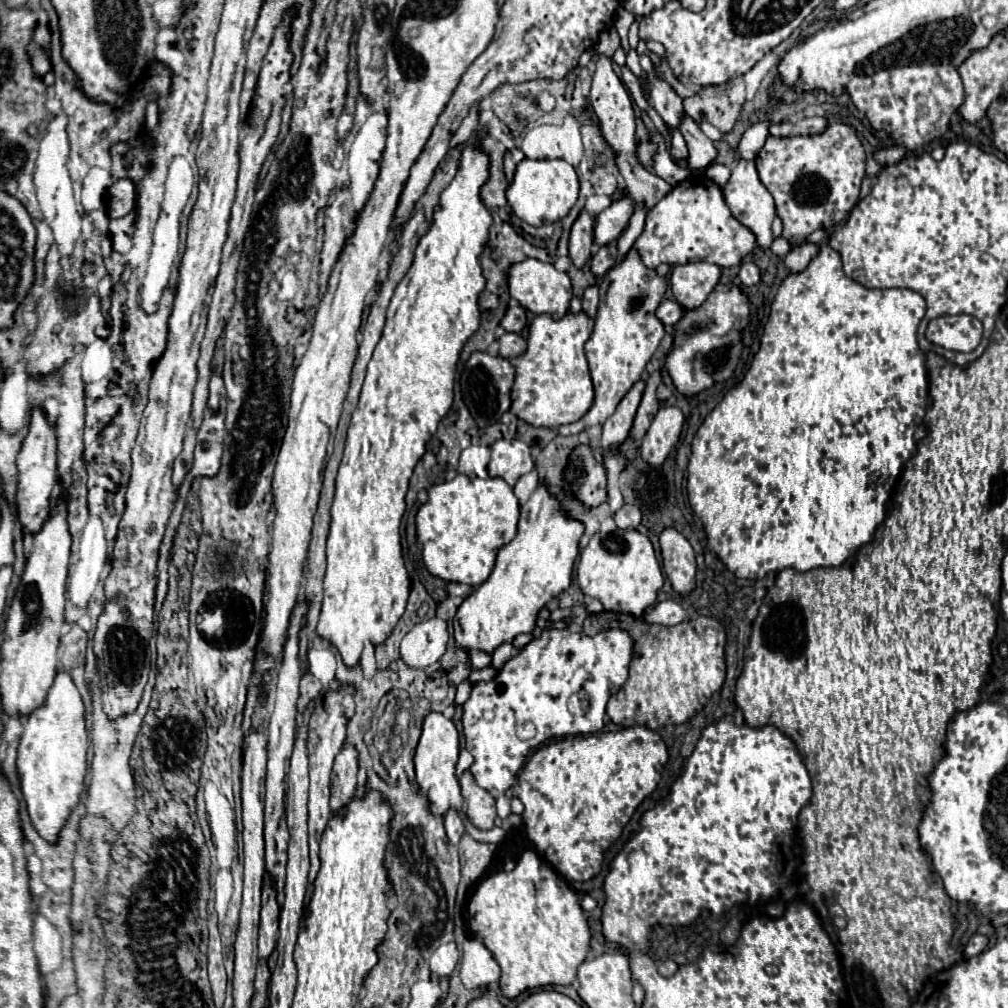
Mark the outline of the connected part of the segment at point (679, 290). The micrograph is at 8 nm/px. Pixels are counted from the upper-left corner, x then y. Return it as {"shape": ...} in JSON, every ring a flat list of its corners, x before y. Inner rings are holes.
{"shape":[[685,263,671,271,671,291,685,309,699,307,719,283,721,269,713,263]]}

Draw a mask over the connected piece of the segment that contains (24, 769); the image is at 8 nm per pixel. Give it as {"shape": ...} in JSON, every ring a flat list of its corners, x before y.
{"shape":[[57,673,43,707,35,709,27,723,17,753,17,773,33,827,47,843,57,843,61,827,79,803,87,771,87,729,85,707,69,673]]}

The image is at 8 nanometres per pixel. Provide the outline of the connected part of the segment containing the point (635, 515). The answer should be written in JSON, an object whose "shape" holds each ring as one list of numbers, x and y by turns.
{"shape":[[623,505,617,513,615,513,615,523,619,529,627,529,627,527,637,527,641,523,641,511,635,505]]}

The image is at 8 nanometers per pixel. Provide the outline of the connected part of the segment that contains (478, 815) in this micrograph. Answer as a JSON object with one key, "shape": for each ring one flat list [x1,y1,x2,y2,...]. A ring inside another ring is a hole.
{"shape":[[465,771,459,777,459,783,461,783,461,793,465,797,465,813,469,821,479,829,491,829,497,817,495,799,485,789,477,787,471,771]]}

